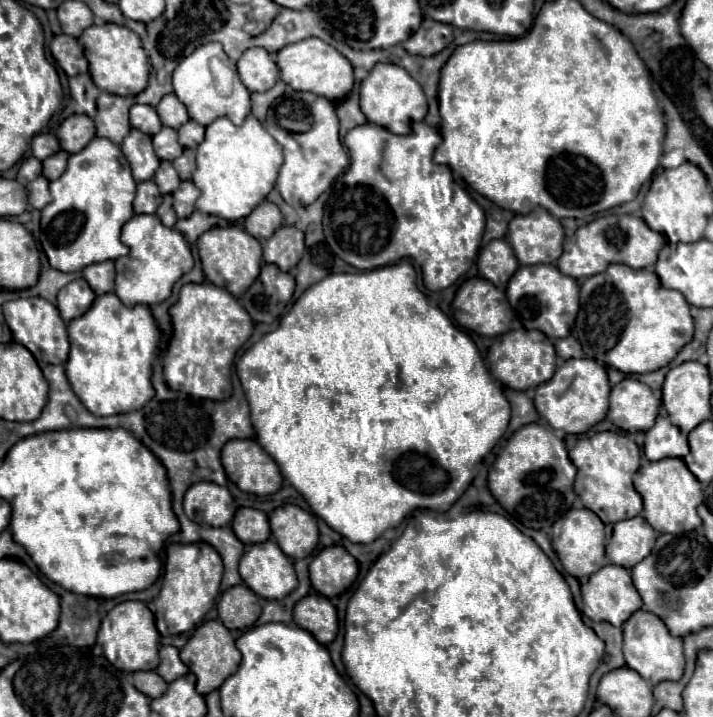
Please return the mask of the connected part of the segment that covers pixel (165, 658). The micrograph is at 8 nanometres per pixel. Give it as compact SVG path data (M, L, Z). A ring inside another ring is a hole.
M161 647L159 649L159 657L161 657L161 663L159 667L155 669L167 683L171 683L173 679L185 675L189 669L187 665L179 659L179 651L175 647Z

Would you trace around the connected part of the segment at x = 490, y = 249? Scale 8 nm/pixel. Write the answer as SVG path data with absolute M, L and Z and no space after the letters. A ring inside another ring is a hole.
M495 239L481 249L477 267L479 267L481 277L491 281L499 289L505 289L509 277L517 271L519 263L509 243L505 239Z

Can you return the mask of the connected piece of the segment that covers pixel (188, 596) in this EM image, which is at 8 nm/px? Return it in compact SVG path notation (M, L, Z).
M203 541L173 543L165 549L165 575L157 603L150 605L155 614L156 627L162 636L179 635L201 625L207 611L213 607L223 575L223 561L219 553Z

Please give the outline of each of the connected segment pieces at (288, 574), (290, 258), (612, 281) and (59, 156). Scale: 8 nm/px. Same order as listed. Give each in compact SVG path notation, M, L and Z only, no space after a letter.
M271 539L247 549L239 573L243 583L263 599L283 599L297 587L293 561Z
M293 225L279 227L263 245L263 257L267 263L275 263L281 271L291 271L305 249L303 233Z
M609 265L603 273L593 275L581 285L581 311L571 327L571 335L581 343L587 357L601 365L613 367L623 373L649 373L665 367L679 349L693 337L693 319L689 313L689 303L679 291L665 289L655 271L651 269L631 269L625 265Z
M57 151L55 155L51 155L49 159L43 161L43 175L45 175L49 181L57 179L57 177L65 171L67 159L69 159L69 153L67 153L67 151Z

